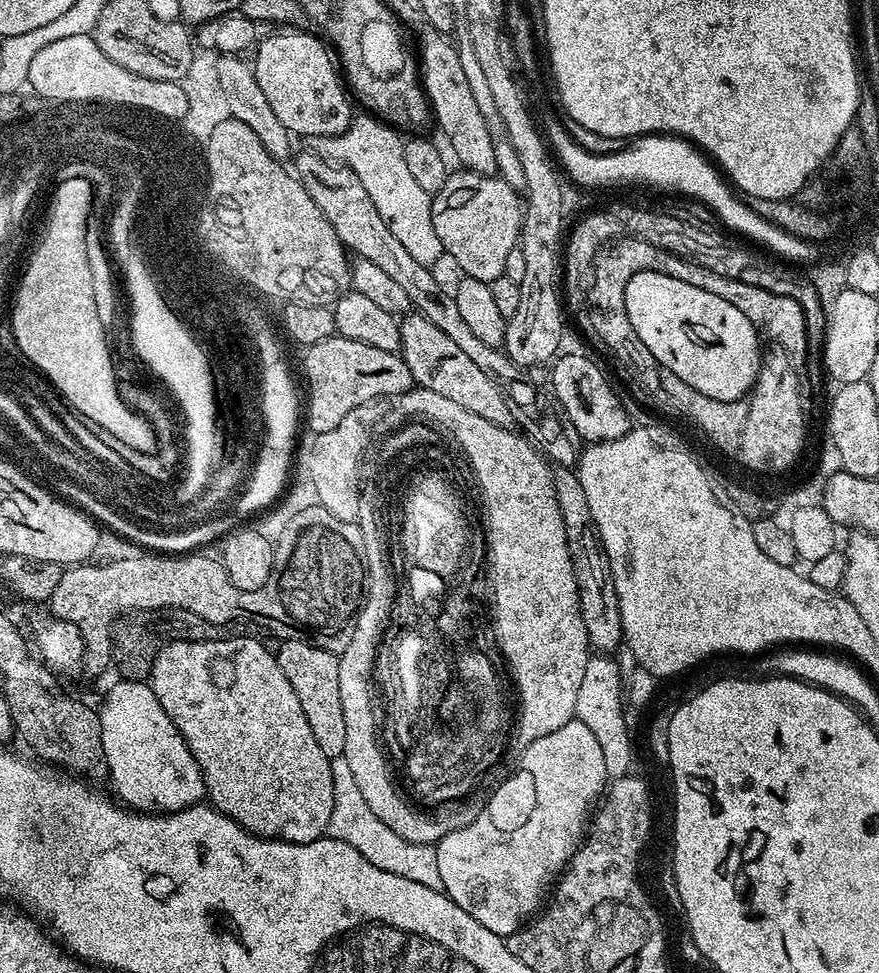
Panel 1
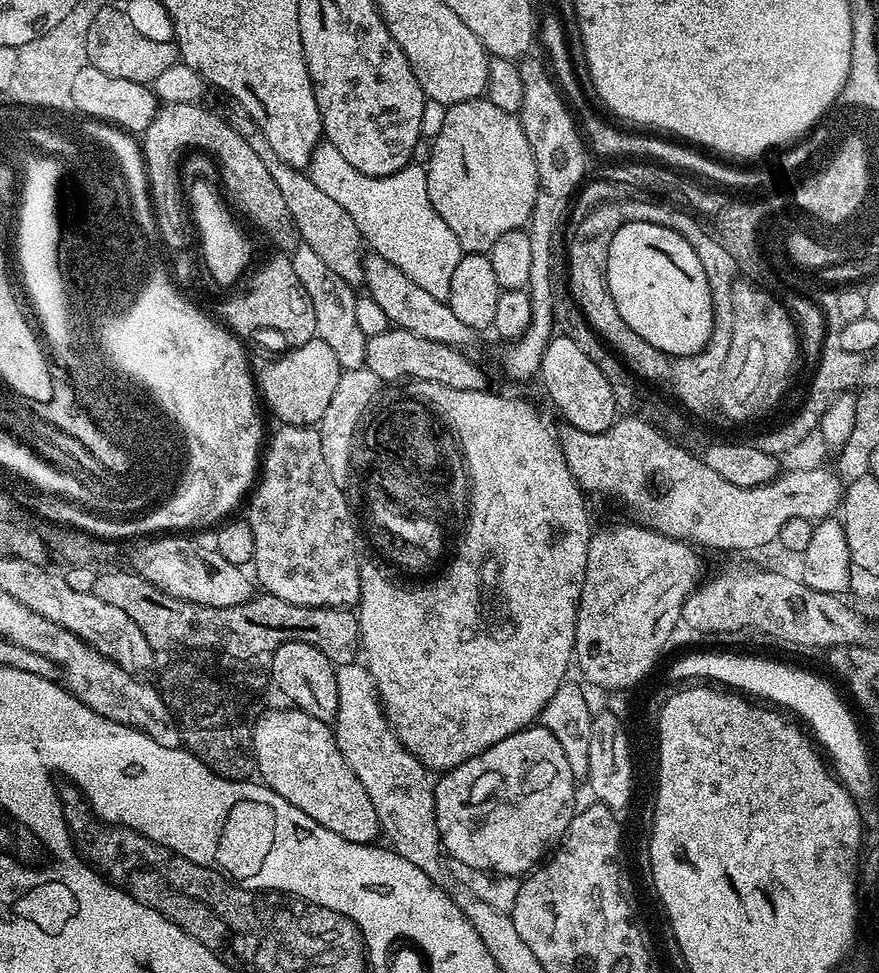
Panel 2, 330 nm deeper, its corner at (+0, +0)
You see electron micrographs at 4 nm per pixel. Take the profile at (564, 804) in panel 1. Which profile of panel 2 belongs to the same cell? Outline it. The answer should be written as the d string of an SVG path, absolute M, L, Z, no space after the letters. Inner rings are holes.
M529 726L522 729L521 732L510 734L510 738L502 738L502 742L490 746L482 754L478 754L474 758L462 762L458 767L443 773L435 781L436 825L440 831L440 843L443 851L449 857L452 855L456 859L455 863L457 865L474 866L478 870L491 872L498 876L523 877L533 871L549 855L550 849L559 845L560 841L563 840L564 832L570 826L573 815L578 808L578 803L576 804L576 787L578 787L578 781L570 770L570 762L566 762L566 753L563 752L562 746L558 746L558 738L554 738L554 734L550 734L550 730L546 730L542 726Z

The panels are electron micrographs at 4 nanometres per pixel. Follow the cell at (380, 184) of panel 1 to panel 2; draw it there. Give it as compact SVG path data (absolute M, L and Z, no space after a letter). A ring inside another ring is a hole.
M327 142L317 145L306 169L314 186L329 195L358 226L361 237L375 255L386 258L434 298L447 301L450 278L458 267L462 249L458 238L438 218L429 198L428 173L423 166L409 164L394 174L372 176L350 166L346 158Z

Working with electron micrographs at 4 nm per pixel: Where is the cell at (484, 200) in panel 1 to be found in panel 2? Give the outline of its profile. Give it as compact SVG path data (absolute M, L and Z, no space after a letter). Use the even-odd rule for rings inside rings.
M487 98L449 104L446 122L442 122L442 130L431 144L432 157L426 161L430 202L438 218L450 226L465 253L486 254L502 234L510 234L515 228L523 229L531 221L540 187L534 154L530 142L526 142L519 115L500 110Z

